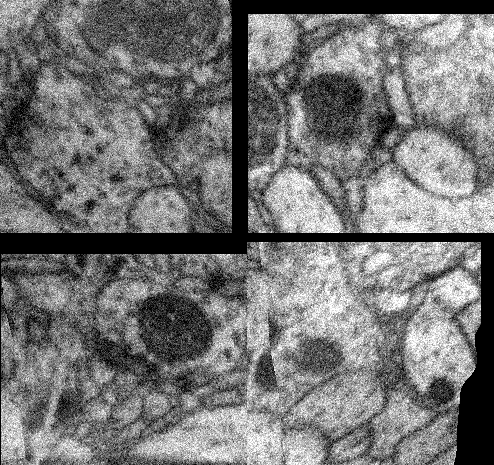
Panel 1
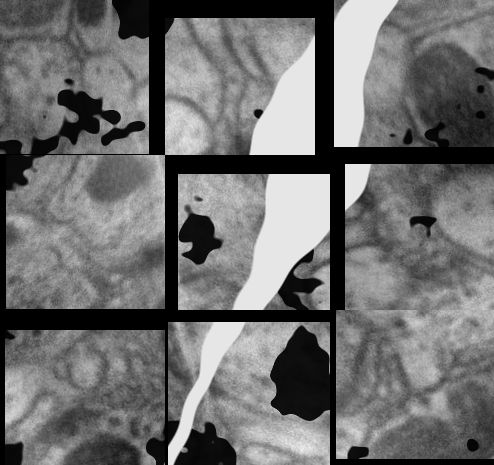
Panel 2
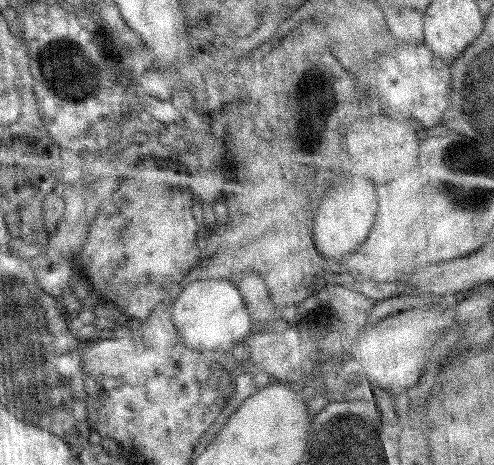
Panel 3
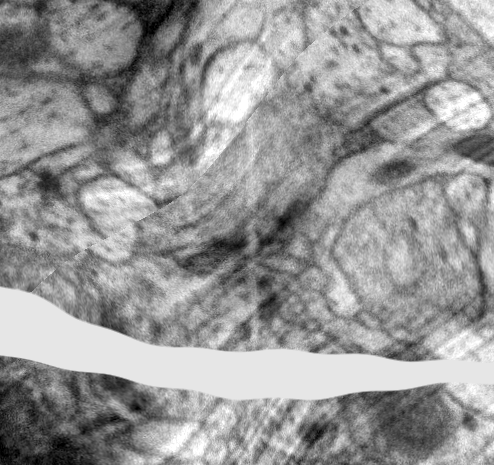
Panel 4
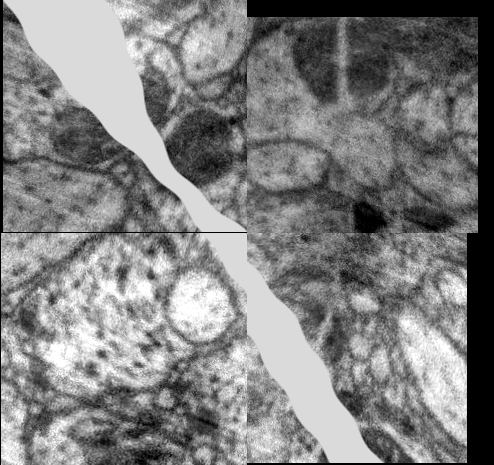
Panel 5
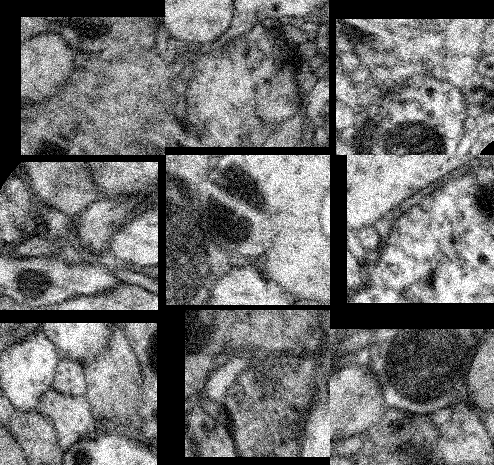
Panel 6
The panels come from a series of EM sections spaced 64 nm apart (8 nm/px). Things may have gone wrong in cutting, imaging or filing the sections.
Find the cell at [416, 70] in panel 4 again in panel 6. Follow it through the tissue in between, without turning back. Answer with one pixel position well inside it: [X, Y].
[71, 380]

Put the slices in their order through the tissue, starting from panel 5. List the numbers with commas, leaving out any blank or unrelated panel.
5, 1, 6, 3, 2, 4

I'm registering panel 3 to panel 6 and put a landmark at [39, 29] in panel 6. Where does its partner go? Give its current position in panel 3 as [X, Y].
[353, 262]

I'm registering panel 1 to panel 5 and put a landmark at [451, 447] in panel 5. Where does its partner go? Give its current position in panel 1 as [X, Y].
[223, 401]

